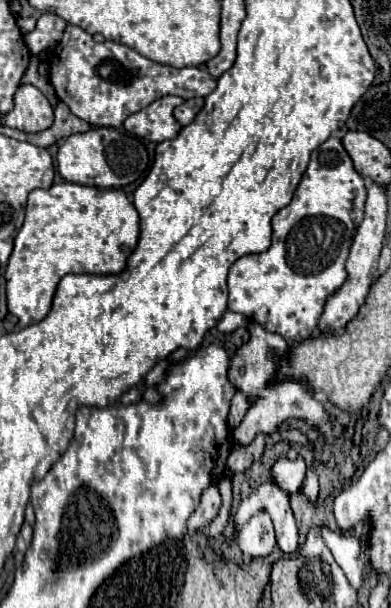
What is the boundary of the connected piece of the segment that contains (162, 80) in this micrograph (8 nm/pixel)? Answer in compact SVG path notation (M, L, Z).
M67 24L65 34L49 58L51 84L69 110L93 126L121 128L123 120L155 98L173 94L181 98L207 96L215 90L217 80L205 68L171 68L157 64L139 52L117 42L95 42L91 34L79 26Z

